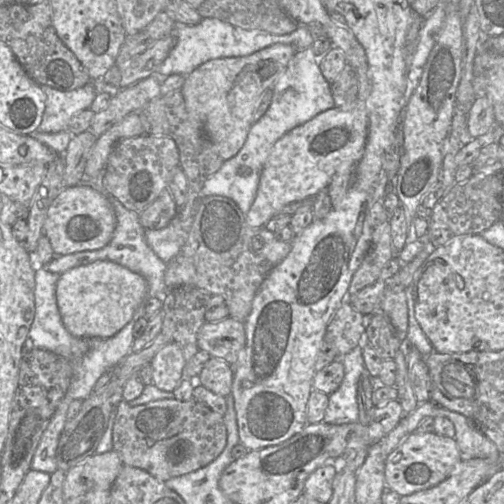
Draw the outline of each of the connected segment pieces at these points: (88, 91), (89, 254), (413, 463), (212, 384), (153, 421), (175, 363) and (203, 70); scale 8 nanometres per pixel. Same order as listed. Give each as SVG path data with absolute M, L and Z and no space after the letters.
M91 81L69 91L61 91L46 85L39 86L46 96L46 101L37 131L45 133L68 130L72 116L89 108L97 94Z
M111 196L108 197L116 217L115 229L109 243L101 249L55 256L47 265L43 266L43 268L51 273L62 274L69 269L87 265L94 261L112 261L144 277L148 284L148 297L156 297L163 301L165 294L169 291L164 281L164 274L167 268L167 263L163 262L159 257L157 257L156 254L147 245L144 234L145 229L139 222L139 215L131 210L126 209L115 198Z
M411 433L385 460L386 486L400 496L432 488L450 476L462 460L455 438L435 433Z
M211 357L198 376L198 383L213 393L227 397L231 393L234 371L224 360Z
M174 398L149 402L131 407L121 401L115 409L112 430L113 450L118 454L123 465L142 469L161 482L173 477L196 471L216 459L227 443L227 430L223 415L213 412L205 404L191 399L179 401Z
M177 343L162 347L149 364L152 368L152 385L162 391L173 392L183 379L186 361Z
M278 43L248 56L209 60L185 77L181 92L187 113L224 161L242 148L260 97L266 90L273 89L295 52L293 46Z

